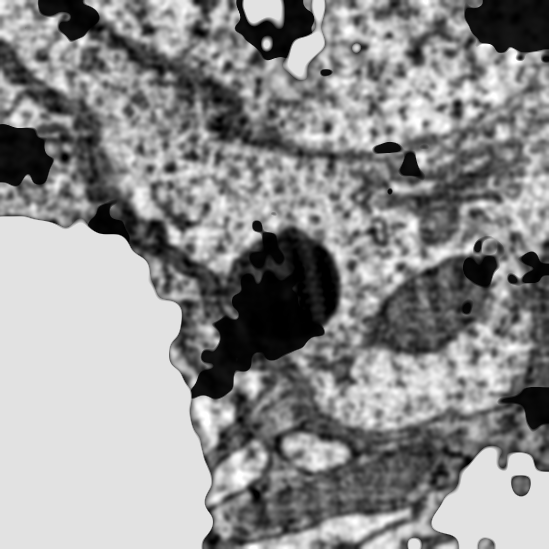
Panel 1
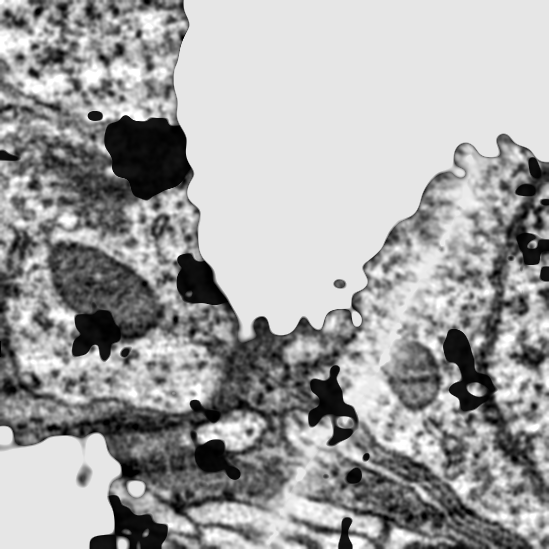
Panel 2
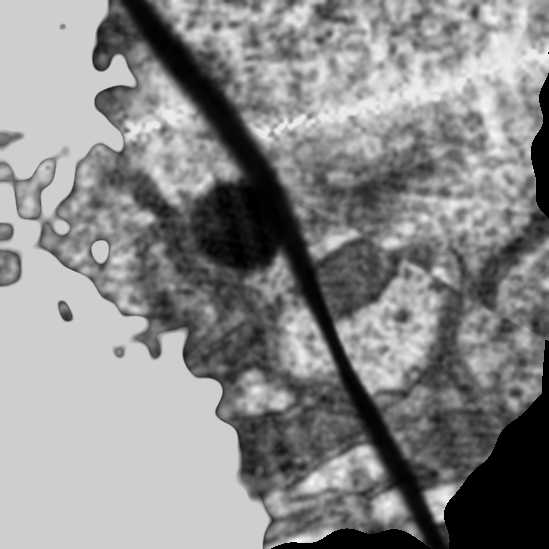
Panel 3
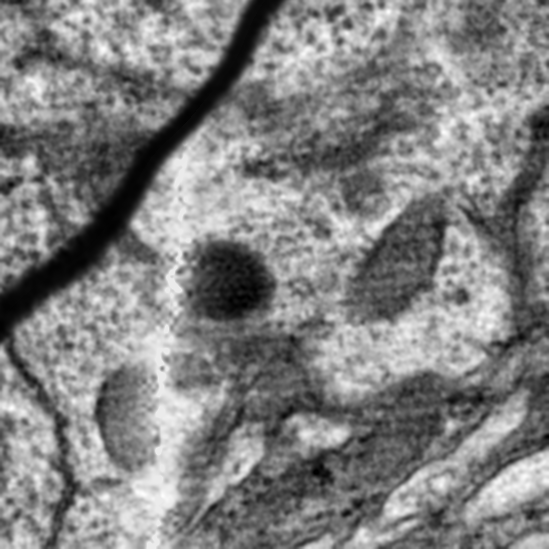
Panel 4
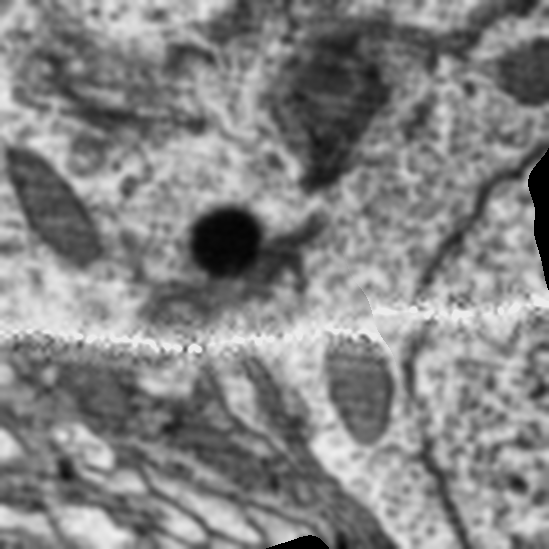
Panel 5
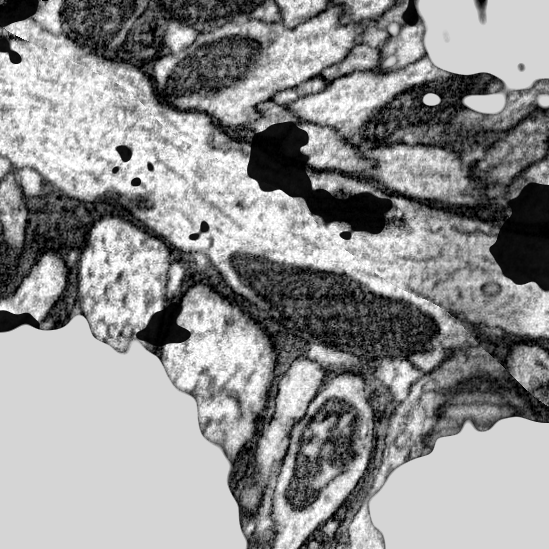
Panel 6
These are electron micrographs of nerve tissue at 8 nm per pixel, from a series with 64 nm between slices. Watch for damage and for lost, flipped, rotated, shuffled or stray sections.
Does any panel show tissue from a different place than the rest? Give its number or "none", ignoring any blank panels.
6

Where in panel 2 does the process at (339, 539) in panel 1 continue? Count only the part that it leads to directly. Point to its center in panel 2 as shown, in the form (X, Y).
(245, 519)

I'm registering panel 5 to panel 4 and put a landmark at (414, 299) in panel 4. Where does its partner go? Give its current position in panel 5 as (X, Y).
(50, 252)

